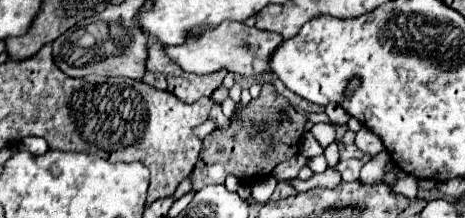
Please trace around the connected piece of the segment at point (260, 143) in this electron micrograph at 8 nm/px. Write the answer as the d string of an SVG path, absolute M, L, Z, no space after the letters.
M264 84L262 94L256 100L250 100L246 106L242 102L238 104L238 114L230 118L228 128L218 128L204 138L198 164L192 172L192 192L202 190L206 184L224 184L228 174L234 174L244 182L270 176L280 162L300 154L304 124L306 116L296 114L272 84Z

